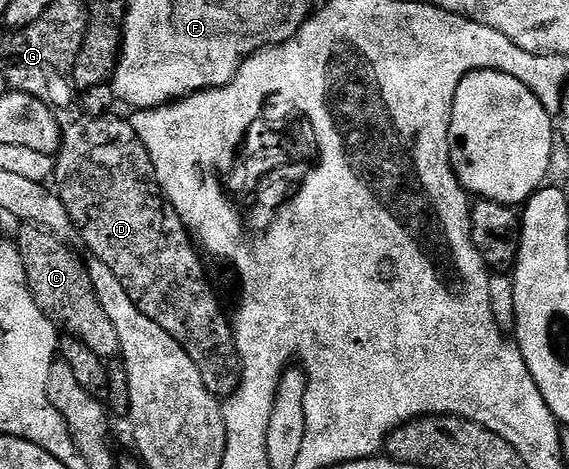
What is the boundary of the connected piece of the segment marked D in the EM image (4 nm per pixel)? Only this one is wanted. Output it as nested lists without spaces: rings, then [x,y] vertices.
[[[79,107],[57,109],[54,115],[61,140],[55,157],[53,185],[61,203],[65,203],[65,211],[69,211],[71,222],[75,224],[78,240],[87,244],[94,260],[105,263],[105,267],[113,271],[135,306],[153,319],[161,331],[173,335],[173,339],[181,343],[185,355],[189,355],[197,371],[201,371],[201,383],[205,383],[207,390],[220,399],[227,398],[238,387],[240,380],[233,325],[229,317],[223,314],[207,282],[207,273],[199,258],[200,250],[192,234],[180,219],[179,212],[167,204],[154,178],[155,168],[149,159],[149,151],[133,131],[130,120],[122,121],[112,115],[88,117]]]

